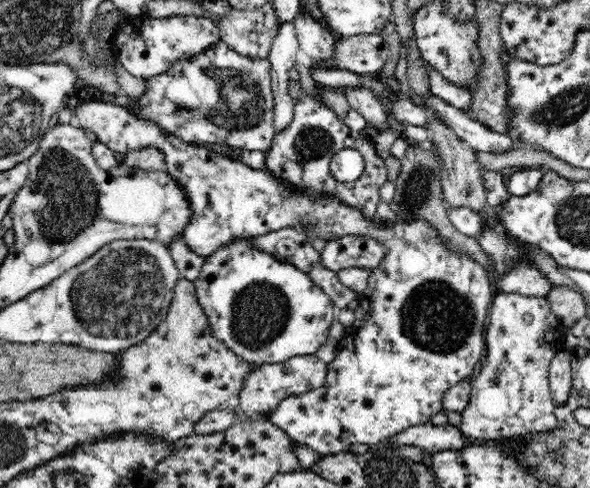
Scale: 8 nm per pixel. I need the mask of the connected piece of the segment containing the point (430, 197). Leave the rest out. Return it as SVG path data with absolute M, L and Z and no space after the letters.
M424 142L424 144L412 144L406 152L406 156L400 160L400 174L396 184L396 196L394 196L394 204L392 210L396 212L400 222L416 222L416 220L424 220L430 228L434 228L442 238L448 238L456 248L464 250L466 254L470 254L482 268L488 268L488 256L486 250L482 248L482 244L476 238L470 238L466 234L460 234L458 228L450 222L448 218L448 206L444 204L444 188L442 188L442 156L436 154L434 146Z

